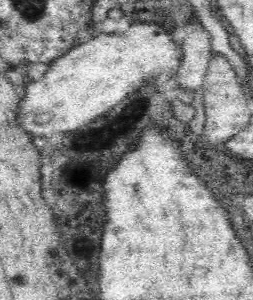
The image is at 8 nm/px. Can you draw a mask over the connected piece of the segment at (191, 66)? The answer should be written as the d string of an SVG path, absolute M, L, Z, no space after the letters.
M193 20L183 25L186 36L182 43L177 88L181 91L198 91L205 81L206 69L212 55L211 35Z

